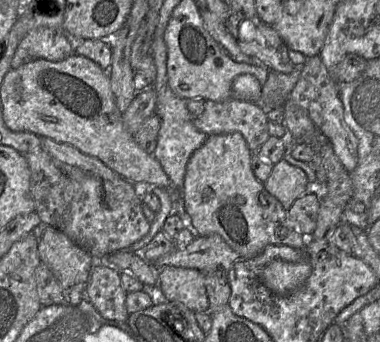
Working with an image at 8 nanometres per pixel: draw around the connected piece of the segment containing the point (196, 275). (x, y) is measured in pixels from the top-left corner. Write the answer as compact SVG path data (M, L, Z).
M165 266L158 270L162 299L180 302L193 312L209 312L205 274L197 269Z

